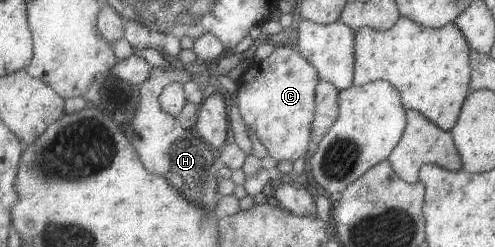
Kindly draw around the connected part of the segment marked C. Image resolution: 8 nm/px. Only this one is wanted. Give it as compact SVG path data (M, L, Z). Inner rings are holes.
M276 46L275 50L261 62L253 61L245 71L237 77L237 102L239 114L247 128L255 132L255 136L268 155L273 160L289 160L304 158L307 152L307 143L310 142L311 120L313 120L314 89L318 82L318 76L313 66L301 56L295 49L289 46Z

